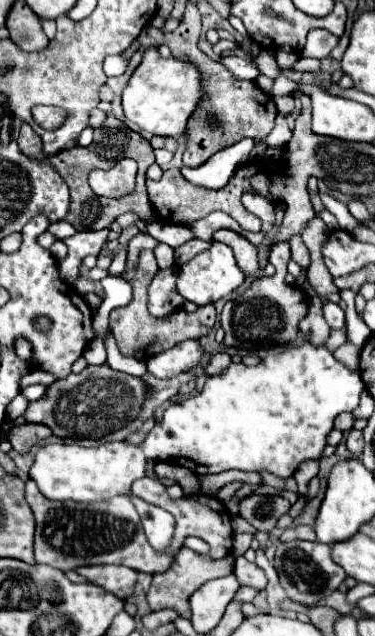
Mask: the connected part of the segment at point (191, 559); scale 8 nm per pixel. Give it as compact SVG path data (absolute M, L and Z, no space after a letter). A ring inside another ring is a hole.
M182 547L180 553L176 555L176 561L172 563L172 567L164 573L156 573L152 577L152 585L150 585L150 591L146 595L148 599L148 605L152 611L160 611L160 609L174 609L180 617L186 617L190 619L192 613L190 613L190 605L188 605L188 599L190 595L202 587L206 581L210 579L218 579L218 577L226 577L232 573L232 563L230 563L230 557L226 555L224 559L210 559L208 555L196 555L192 549L188 547Z

